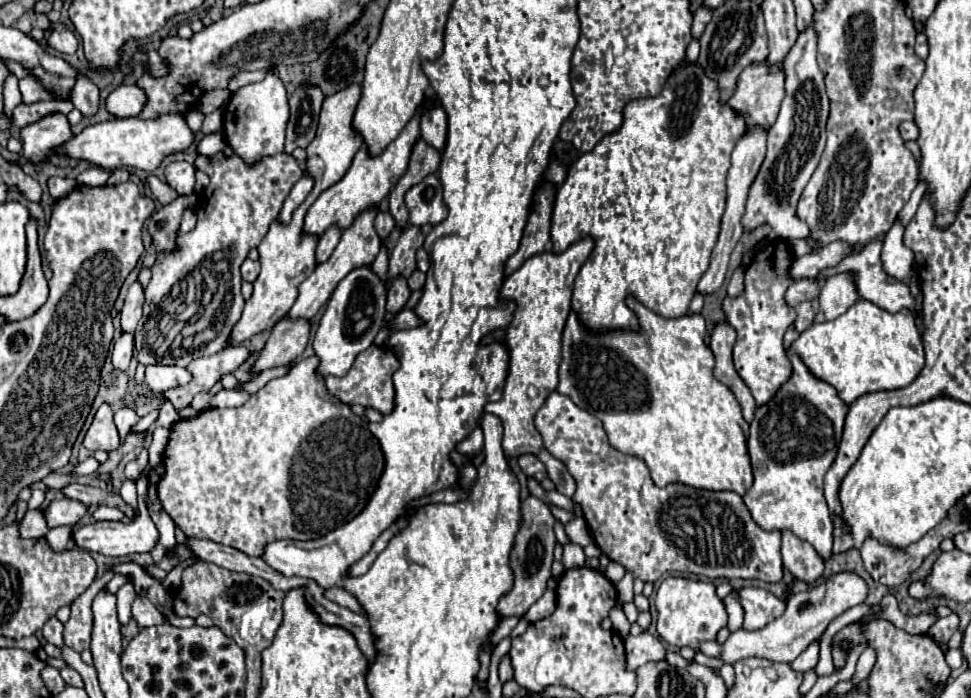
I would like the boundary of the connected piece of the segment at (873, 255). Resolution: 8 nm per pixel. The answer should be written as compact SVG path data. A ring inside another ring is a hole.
M875 241L871 243L871 247L865 247L861 253L855 253L855 255L847 255L843 257L837 267L829 267L829 269L823 269L817 279L827 279L827 277L833 277L833 275L839 275L839 273L851 273L853 275L853 281L855 281L855 287L857 287L857 293L861 299L867 299L875 305L879 305L881 309L885 307L885 311L889 313L897 313L901 309L909 309L913 315L917 315L915 311L915 297L911 295L909 287L899 283L897 279L889 277L883 267L881 267L881 259L879 259L879 253L881 253L881 241Z

